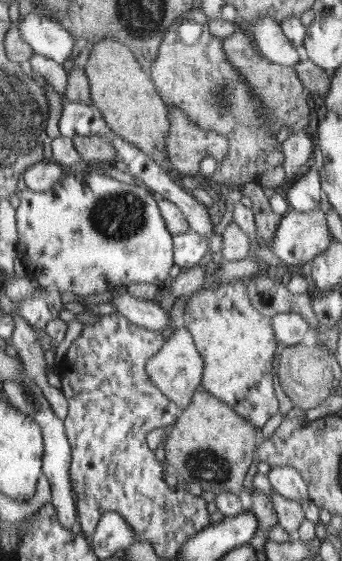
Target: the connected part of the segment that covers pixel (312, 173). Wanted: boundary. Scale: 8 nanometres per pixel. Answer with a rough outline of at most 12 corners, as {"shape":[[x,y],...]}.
{"shape":[[311,163],[284,193],[290,208],[311,212],[325,197]]}

